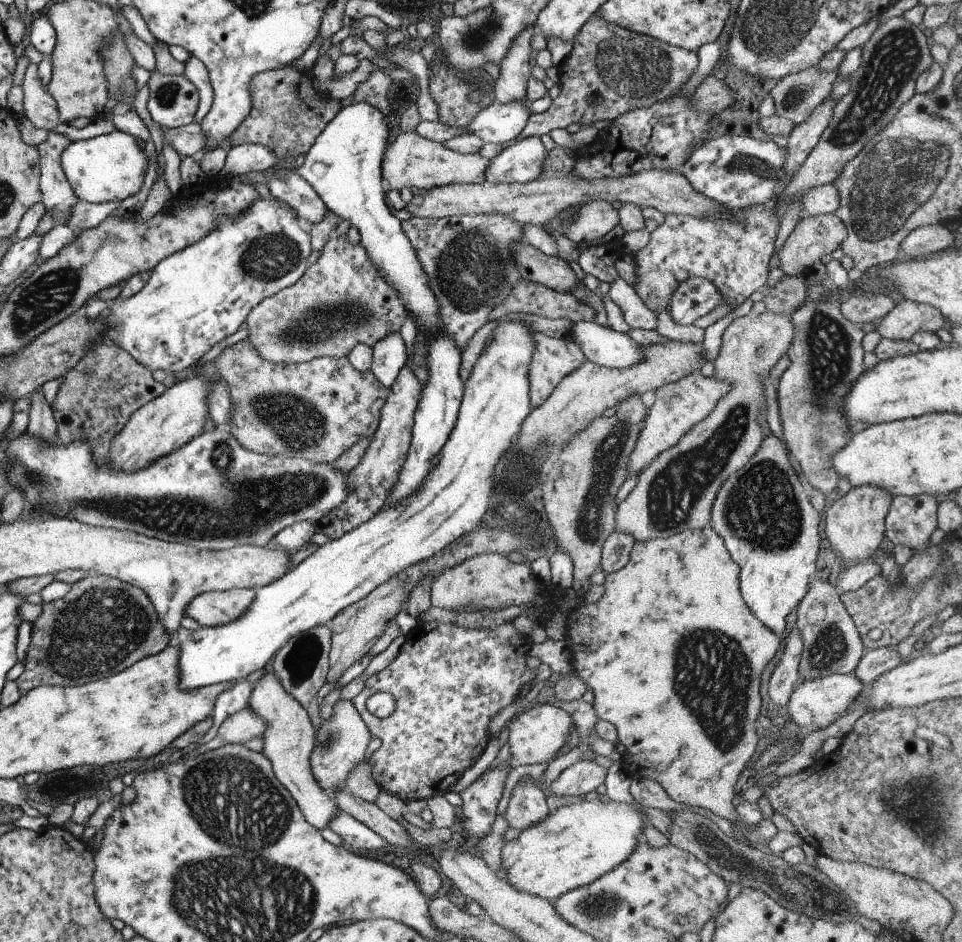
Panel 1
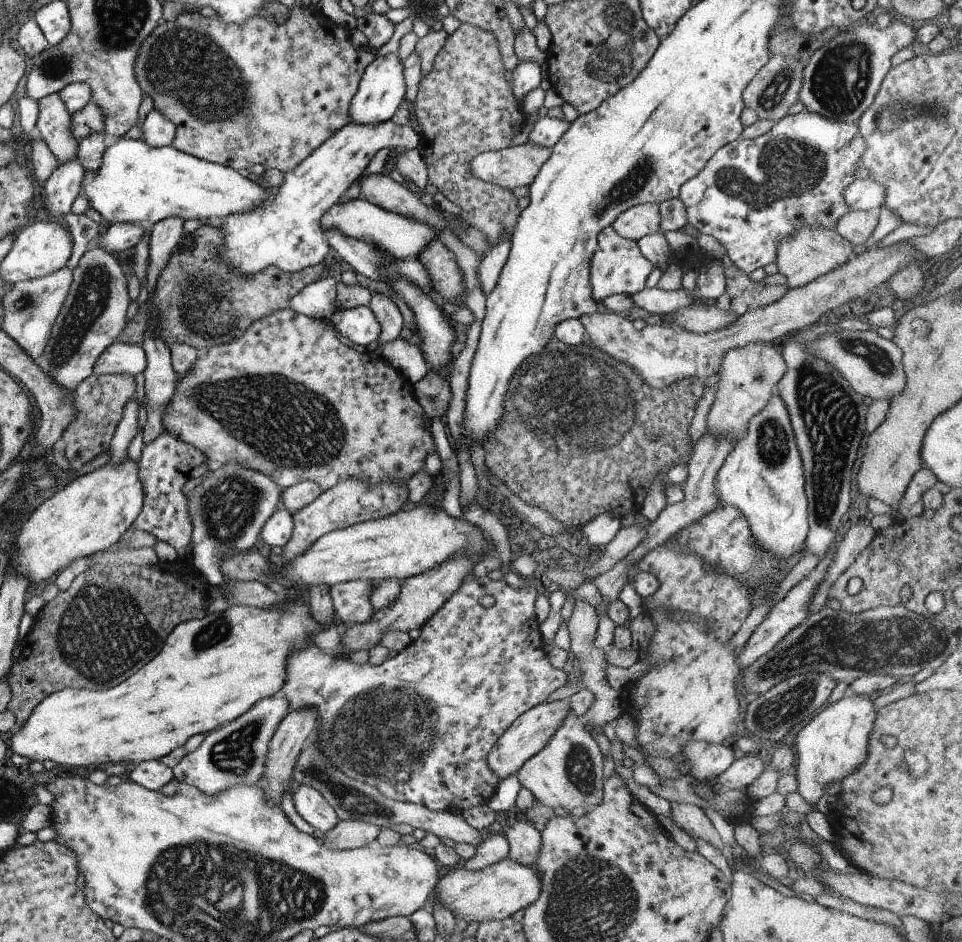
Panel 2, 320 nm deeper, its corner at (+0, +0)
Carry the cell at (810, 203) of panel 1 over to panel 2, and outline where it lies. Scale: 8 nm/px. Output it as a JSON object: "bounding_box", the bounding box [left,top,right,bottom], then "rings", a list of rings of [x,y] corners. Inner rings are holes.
{"bounding_box":[843,179,886,212],"rings":[[[857,179],[843,191],[845,204],[851,211],[877,212],[884,204],[886,188],[873,179]]]}

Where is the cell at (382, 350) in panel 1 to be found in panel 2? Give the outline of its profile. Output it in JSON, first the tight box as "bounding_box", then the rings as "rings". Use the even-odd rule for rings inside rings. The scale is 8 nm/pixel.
{"bounding_box":[368,293,403,343],"rings":[[[374,293],[368,307],[372,310],[377,322],[380,322],[380,333],[377,342],[386,343],[399,336],[403,320],[397,306],[382,293]]]}

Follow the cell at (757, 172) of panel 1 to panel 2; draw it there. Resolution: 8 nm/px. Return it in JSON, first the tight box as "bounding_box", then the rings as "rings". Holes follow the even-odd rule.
{"bounding_box":[677,112,865,275],"rings":[[[799,112],[780,119],[769,132],[757,138],[738,137],[721,146],[693,178],[680,186],[677,198],[684,206],[686,223],[698,233],[713,236],[741,274],[748,275],[755,268],[774,262],[777,243],[800,228],[835,230],[839,218],[851,211],[845,204],[843,191],[857,180],[855,170],[861,167],[859,160],[863,150],[865,142],[859,135],[857,123],[835,122],[819,114]]]}

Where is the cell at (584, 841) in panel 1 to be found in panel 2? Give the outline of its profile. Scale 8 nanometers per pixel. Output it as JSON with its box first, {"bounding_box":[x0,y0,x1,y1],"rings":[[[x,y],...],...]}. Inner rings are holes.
{"bounding_box":[434,856,540,923],"rings":[[[507,856],[481,870],[472,871],[458,865],[438,880],[434,896],[454,917],[463,918],[467,923],[482,923],[511,917],[515,911],[529,906],[537,898],[539,891],[540,875],[535,868],[522,867]]]}

